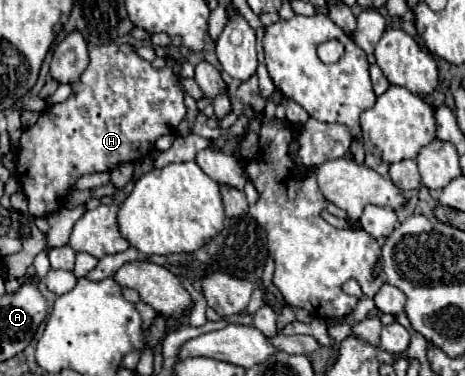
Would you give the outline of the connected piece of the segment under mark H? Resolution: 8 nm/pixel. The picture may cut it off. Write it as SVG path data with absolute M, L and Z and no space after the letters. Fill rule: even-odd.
M106 44L89 50L88 68L76 82L72 96L60 104L52 104L44 110L39 120L20 138L20 150L16 154L16 176L30 204L32 216L48 216L62 206L62 198L70 192L76 178L96 172L108 172L112 166L124 162L136 162L154 150L154 142L168 132L174 132L186 116L180 62L168 58L164 68L154 68L150 62L138 58L130 44Z

